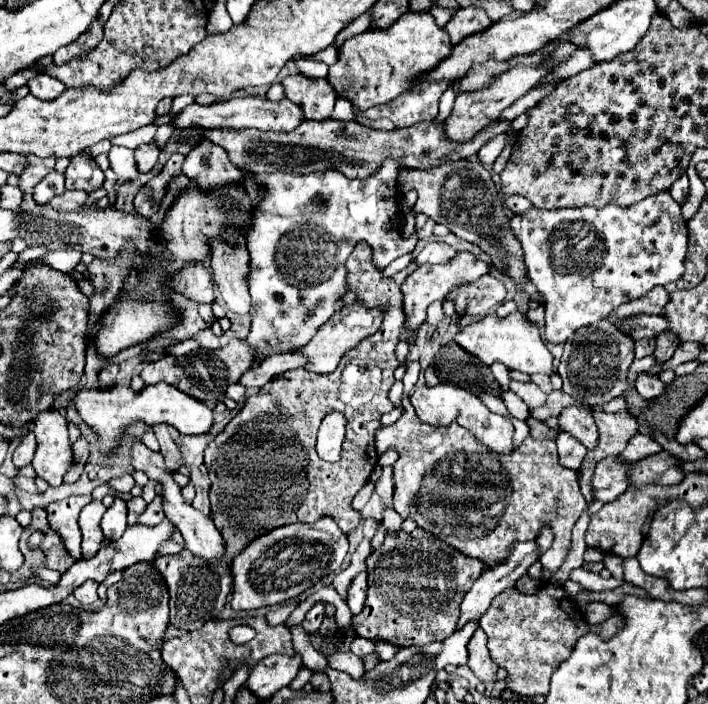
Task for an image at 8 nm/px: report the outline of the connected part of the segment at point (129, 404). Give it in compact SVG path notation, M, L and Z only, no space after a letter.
M159 382L155 386L145 386L141 392L133 392L131 388L125 388L125 386L113 386L109 390L99 390L99 388L81 390L75 394L73 402L75 402L81 418L101 434L99 446L101 446L101 452L105 452L105 454L109 454L117 446L117 438L135 420L141 420L149 426L153 426L157 422L165 422L165 424L175 426L181 434L191 434L191 436L209 434L213 428L213 410L211 408L207 408L199 400L179 392L175 386L169 386L163 382Z

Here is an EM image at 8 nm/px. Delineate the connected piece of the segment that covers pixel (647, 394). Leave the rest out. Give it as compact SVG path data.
M639 372L637 374L637 384L635 384L639 396L643 396L645 400L653 400L657 396L661 396L661 392L665 390L663 382L659 380L657 374L649 374L649 372Z

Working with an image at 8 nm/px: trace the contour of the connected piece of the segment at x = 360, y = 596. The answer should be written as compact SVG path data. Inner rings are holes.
M367 570L357 574L349 586L349 592L347 592L347 606L351 608L351 612L357 616L361 614L363 606L365 606L365 600L367 600L367 588L369 588L369 582L367 582Z

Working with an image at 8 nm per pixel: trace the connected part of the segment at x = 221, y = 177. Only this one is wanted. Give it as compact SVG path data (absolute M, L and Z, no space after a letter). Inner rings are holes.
M209 140L197 142L189 150L189 154L185 154L183 172L191 180L195 180L203 190L241 180L241 172L231 164L227 152L223 152L221 146Z

